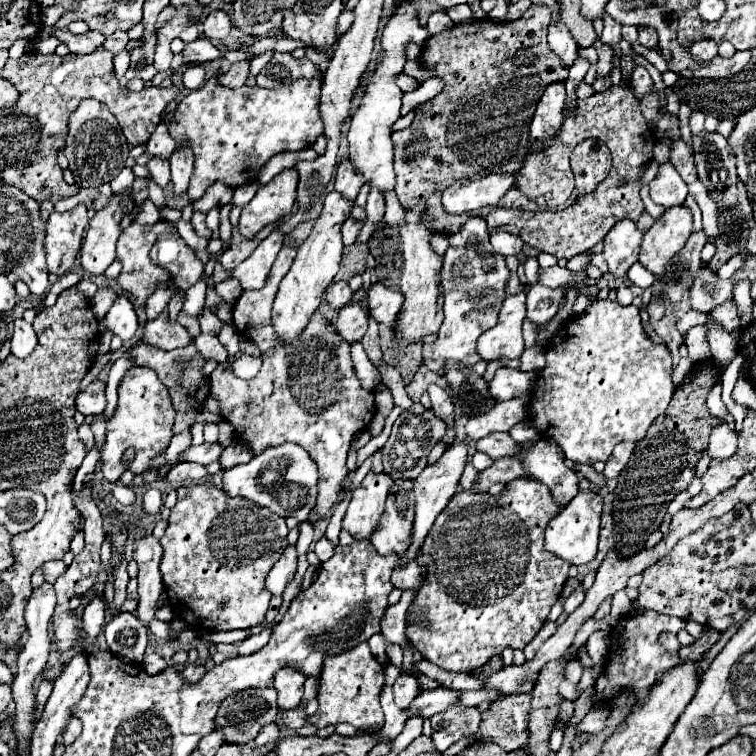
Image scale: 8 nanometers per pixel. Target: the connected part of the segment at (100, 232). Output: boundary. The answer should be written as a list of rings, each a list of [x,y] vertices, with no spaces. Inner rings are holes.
[[[115,193],[109,203],[97,211],[87,229],[87,237],[81,247],[81,265],[91,275],[101,275],[115,261],[115,245],[121,235],[121,219],[127,207],[121,205],[123,193]]]

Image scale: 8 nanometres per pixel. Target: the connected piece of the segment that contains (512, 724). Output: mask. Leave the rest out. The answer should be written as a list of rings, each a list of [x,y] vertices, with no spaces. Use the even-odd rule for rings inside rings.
[[[525,693],[507,695],[491,703],[483,713],[477,741],[489,741],[501,745],[505,751],[517,751],[529,739],[529,711],[531,697]]]

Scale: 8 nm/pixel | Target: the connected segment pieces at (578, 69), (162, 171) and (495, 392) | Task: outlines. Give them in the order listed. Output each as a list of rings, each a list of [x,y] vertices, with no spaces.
[[[577,53],[577,59],[575,59],[575,63],[571,65],[571,69],[569,69],[569,79],[567,79],[567,83],[565,83],[565,87],[567,87],[567,103],[571,101],[575,101],[577,97],[575,97],[575,87],[583,81],[583,77],[587,75],[587,71],[589,71],[589,61],[587,59],[583,59],[579,53]]]
[[[155,157],[153,161],[149,161],[147,167],[151,171],[153,181],[161,187],[167,187],[167,183],[169,183],[169,161],[161,159],[161,157]]]
[[[501,367],[493,381],[489,383],[489,393],[493,395],[495,401],[509,401],[521,395],[527,395],[533,389],[535,383],[535,373],[523,373],[517,369]]]

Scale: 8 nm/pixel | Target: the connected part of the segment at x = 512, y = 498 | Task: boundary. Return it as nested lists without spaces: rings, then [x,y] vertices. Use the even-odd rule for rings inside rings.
[[[531,477],[507,483],[499,495],[475,491],[453,495],[421,547],[421,563],[425,565],[427,577],[409,607],[409,611],[425,613],[429,621],[429,629],[407,621],[407,635],[423,659],[445,671],[471,673],[483,667],[493,655],[501,655],[505,647],[523,649],[537,635],[561,595],[571,567],[571,563],[565,563],[543,547],[545,527],[557,513],[559,507],[553,503],[549,487]]]

